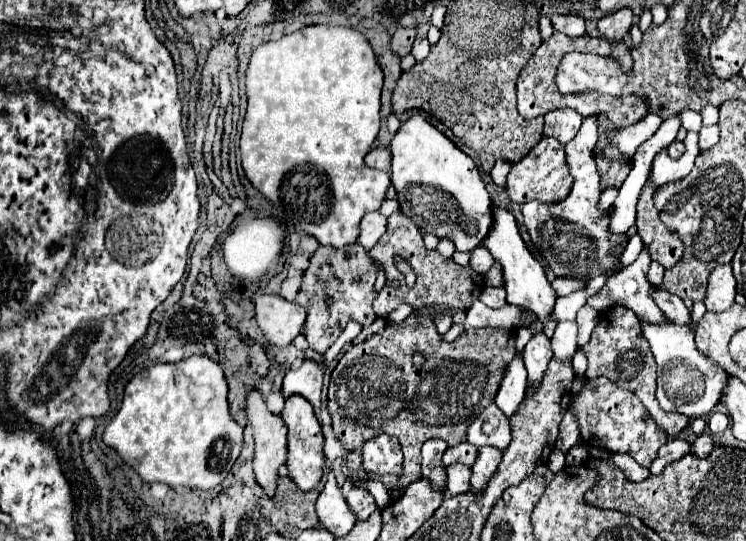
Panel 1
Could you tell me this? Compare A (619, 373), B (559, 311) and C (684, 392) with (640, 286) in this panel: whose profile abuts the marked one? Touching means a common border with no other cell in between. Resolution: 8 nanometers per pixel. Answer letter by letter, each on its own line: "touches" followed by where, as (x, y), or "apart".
A: touches (623, 306)
B: touches (598, 290)
C: touches (654, 324)

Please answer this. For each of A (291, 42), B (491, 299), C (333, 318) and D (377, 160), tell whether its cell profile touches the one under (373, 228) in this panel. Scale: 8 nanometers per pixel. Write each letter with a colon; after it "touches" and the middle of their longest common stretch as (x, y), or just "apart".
A: touches (360, 222)
B: apart
C: touches (361, 246)
D: apart

